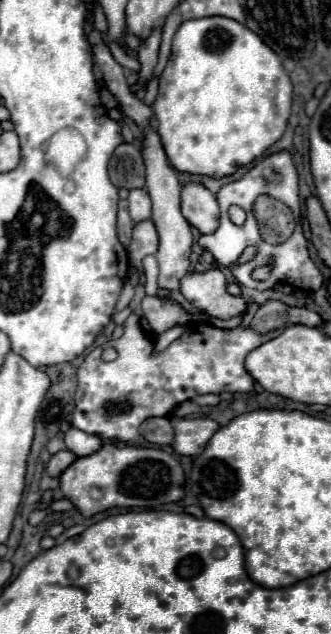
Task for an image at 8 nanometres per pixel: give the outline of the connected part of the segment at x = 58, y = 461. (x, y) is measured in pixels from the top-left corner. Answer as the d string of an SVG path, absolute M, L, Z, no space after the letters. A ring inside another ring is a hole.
M61 450L61 452L57 452L57 454L51 456L51 460L49 460L49 464L47 464L47 472L49 472L51 476L61 476L61 472L63 472L75 458L77 458L77 456L71 454L71 450Z

